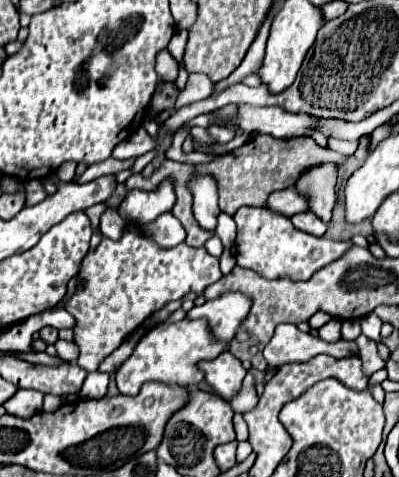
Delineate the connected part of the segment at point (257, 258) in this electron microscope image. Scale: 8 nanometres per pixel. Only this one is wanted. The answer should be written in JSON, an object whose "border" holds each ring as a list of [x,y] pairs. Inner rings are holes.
{"border":[[[243,206],[235,212],[237,224],[237,264],[249,270],[255,270],[263,278],[289,278],[289,280],[309,280],[323,266],[339,260],[347,250],[353,248],[353,242],[337,242],[327,238],[317,238],[313,234],[297,230],[287,216],[275,214],[267,208]]]}

